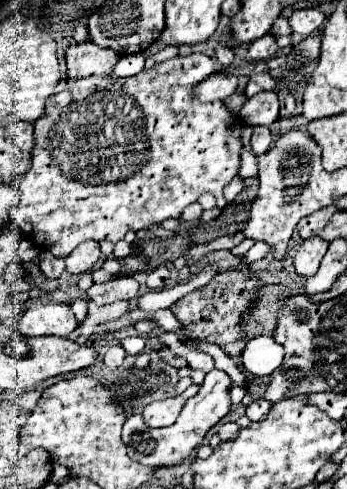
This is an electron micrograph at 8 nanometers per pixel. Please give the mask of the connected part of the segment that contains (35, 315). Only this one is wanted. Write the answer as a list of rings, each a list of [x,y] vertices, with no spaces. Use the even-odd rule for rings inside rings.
[[[41,299],[21,315],[17,331],[27,337],[41,337],[41,335],[69,337],[77,325],[79,323],[69,305]]]

